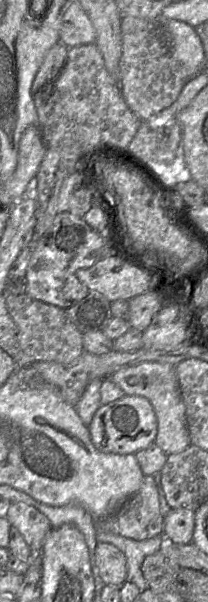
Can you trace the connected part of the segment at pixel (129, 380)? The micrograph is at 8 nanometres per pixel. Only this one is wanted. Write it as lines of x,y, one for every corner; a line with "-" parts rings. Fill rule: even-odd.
143,362
119,369
107,378
110,378
113,383
123,390
125,395
138,395
149,400
157,419
157,434
154,444
166,455
181,453
190,445
185,414
186,407
173,365

